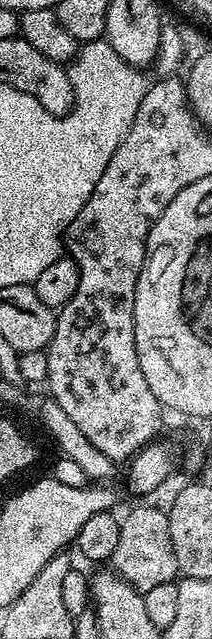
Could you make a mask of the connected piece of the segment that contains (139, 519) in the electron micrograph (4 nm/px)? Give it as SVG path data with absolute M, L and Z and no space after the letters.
M138 506L121 519L120 540L112 557L112 569L132 588L145 592L179 577L176 552L172 552L172 532L168 532L168 513L154 506Z

